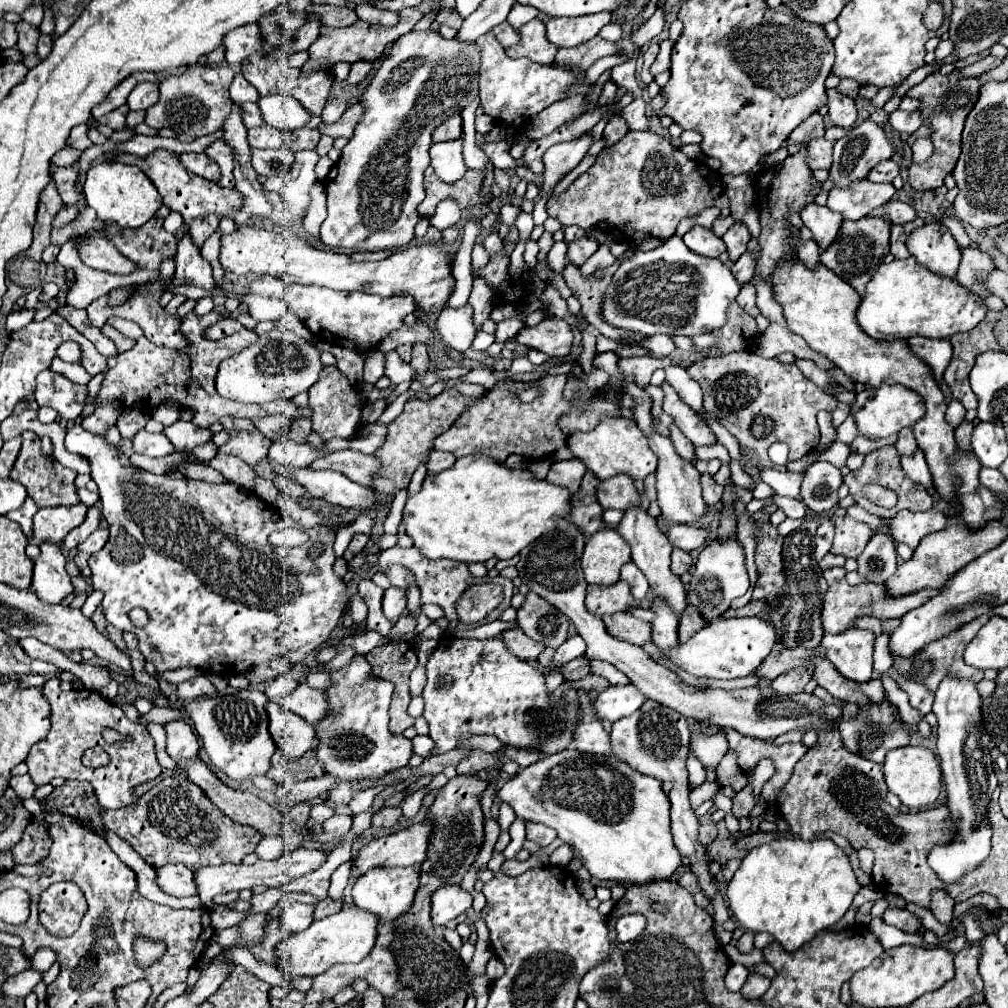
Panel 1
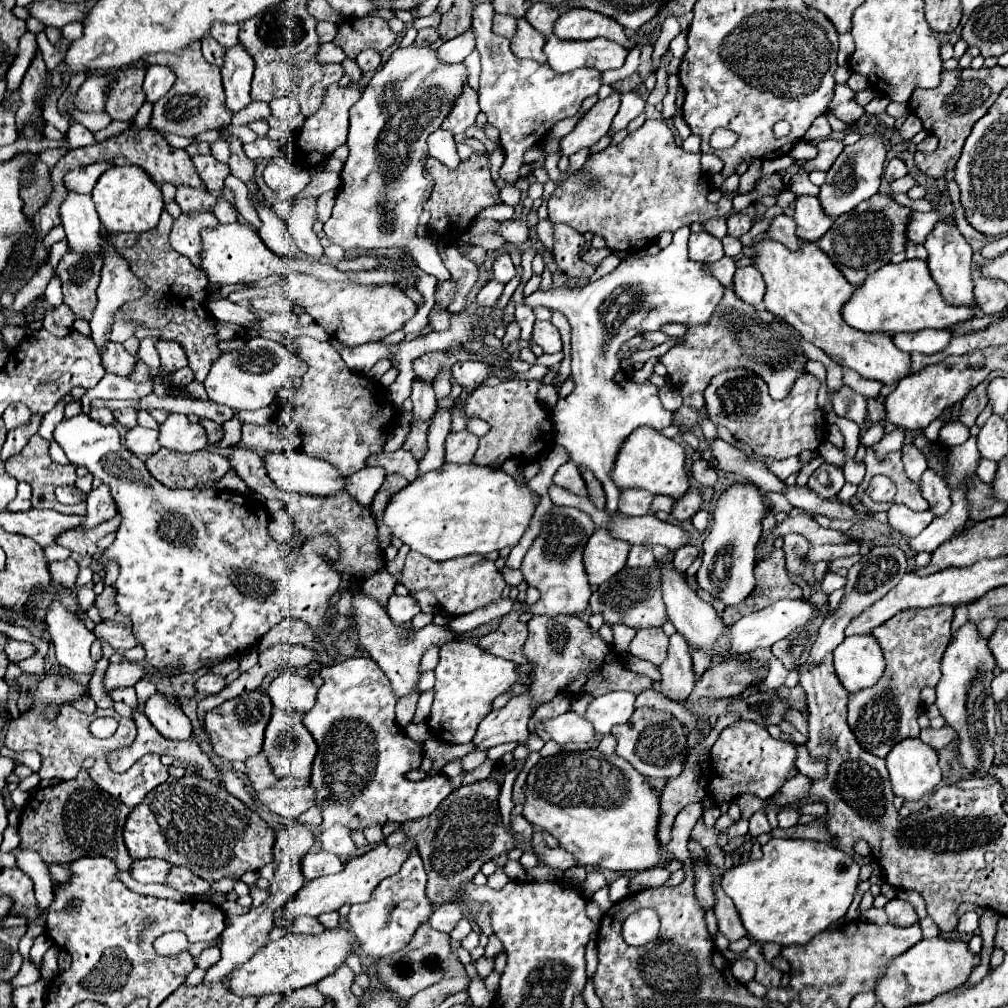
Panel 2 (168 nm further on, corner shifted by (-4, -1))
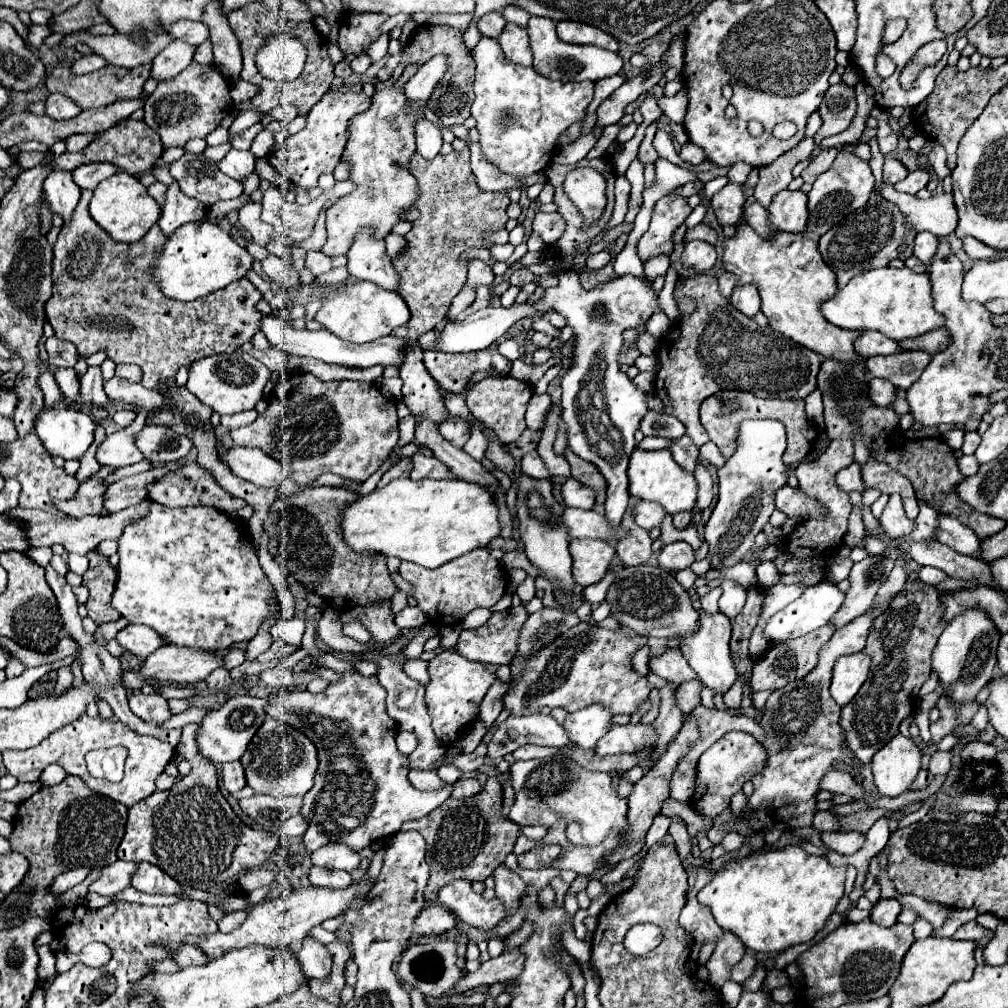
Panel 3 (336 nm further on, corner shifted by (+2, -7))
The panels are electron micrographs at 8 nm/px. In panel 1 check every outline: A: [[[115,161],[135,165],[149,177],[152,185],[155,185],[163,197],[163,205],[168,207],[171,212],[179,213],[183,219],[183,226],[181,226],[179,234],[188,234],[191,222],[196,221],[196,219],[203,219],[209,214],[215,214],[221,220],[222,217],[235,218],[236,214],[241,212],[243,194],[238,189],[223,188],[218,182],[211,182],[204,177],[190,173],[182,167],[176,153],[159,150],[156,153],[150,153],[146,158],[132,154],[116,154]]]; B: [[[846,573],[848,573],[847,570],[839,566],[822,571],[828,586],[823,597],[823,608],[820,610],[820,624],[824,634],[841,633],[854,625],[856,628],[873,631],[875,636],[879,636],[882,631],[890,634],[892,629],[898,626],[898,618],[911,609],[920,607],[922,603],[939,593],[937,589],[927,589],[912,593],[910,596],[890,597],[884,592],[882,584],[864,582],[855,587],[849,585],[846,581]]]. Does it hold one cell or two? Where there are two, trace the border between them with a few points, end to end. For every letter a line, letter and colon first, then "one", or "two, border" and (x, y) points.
A: one
B: two, border (897, 618), (878, 619), (875, 616), (861, 615), (854, 622), (855, 624)

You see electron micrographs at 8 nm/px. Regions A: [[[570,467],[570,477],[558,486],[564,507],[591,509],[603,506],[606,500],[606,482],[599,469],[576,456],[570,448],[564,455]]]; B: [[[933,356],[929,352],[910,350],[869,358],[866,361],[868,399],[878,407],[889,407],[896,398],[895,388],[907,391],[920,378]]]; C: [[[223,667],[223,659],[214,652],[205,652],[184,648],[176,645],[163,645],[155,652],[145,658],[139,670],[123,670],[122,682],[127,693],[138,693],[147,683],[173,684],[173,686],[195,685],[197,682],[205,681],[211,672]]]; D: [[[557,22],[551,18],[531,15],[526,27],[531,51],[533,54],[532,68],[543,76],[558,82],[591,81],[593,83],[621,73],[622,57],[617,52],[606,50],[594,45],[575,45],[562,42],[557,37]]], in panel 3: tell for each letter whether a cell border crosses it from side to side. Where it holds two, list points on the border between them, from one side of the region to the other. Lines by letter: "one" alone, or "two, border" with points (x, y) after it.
A: two, border (570, 477), (572, 476), (592, 490), (595, 497), (594, 505)
B: two, border (869, 376), (888, 379), (895, 387)
C: one
D: one

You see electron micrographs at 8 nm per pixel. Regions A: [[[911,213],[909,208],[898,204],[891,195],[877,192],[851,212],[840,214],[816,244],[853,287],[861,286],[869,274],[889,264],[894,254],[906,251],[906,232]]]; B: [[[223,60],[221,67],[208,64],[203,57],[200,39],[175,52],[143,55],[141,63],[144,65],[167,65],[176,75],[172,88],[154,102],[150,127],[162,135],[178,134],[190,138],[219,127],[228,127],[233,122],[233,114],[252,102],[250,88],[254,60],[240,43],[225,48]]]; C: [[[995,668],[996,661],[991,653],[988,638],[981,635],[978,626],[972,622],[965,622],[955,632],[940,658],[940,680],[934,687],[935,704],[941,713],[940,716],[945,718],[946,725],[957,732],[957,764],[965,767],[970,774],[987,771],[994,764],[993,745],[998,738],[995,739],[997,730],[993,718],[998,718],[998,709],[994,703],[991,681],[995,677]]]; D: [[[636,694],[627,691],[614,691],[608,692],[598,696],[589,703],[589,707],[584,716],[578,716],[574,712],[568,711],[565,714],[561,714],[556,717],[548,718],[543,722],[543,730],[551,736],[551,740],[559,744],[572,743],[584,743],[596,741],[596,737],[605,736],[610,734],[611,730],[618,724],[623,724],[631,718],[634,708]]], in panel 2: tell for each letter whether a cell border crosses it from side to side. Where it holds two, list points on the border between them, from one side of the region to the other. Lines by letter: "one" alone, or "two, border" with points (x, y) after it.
A: one
B: two, border (220, 67), (225, 105), (232, 114)
C: one
D: two, border (584, 716), (591, 726), (599, 735)

